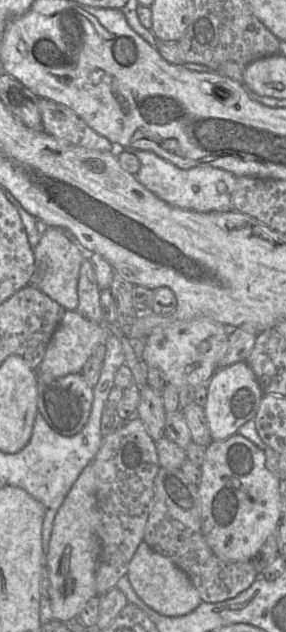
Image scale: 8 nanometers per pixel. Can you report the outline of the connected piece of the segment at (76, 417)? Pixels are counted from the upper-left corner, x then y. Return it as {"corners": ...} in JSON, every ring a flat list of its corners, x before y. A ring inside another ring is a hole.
{"corners":[[42,373,36,374,38,413,55,432,62,436,73,436,80,432,88,421,93,403,93,389,86,384,82,374,69,374,52,381,42,381]]}

